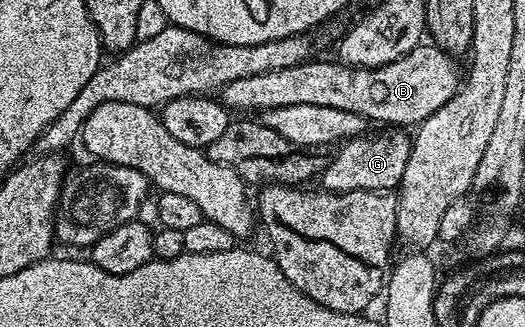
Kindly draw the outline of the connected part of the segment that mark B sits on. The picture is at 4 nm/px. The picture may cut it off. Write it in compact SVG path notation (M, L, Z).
M433 43L416 45L402 59L377 69L354 69L339 60L309 59L296 66L267 71L246 79L237 79L222 90L222 101L229 110L274 107L298 107L298 103L314 103L314 107L338 107L363 117L365 122L381 121L384 127L415 127L442 107L462 84L457 63Z

